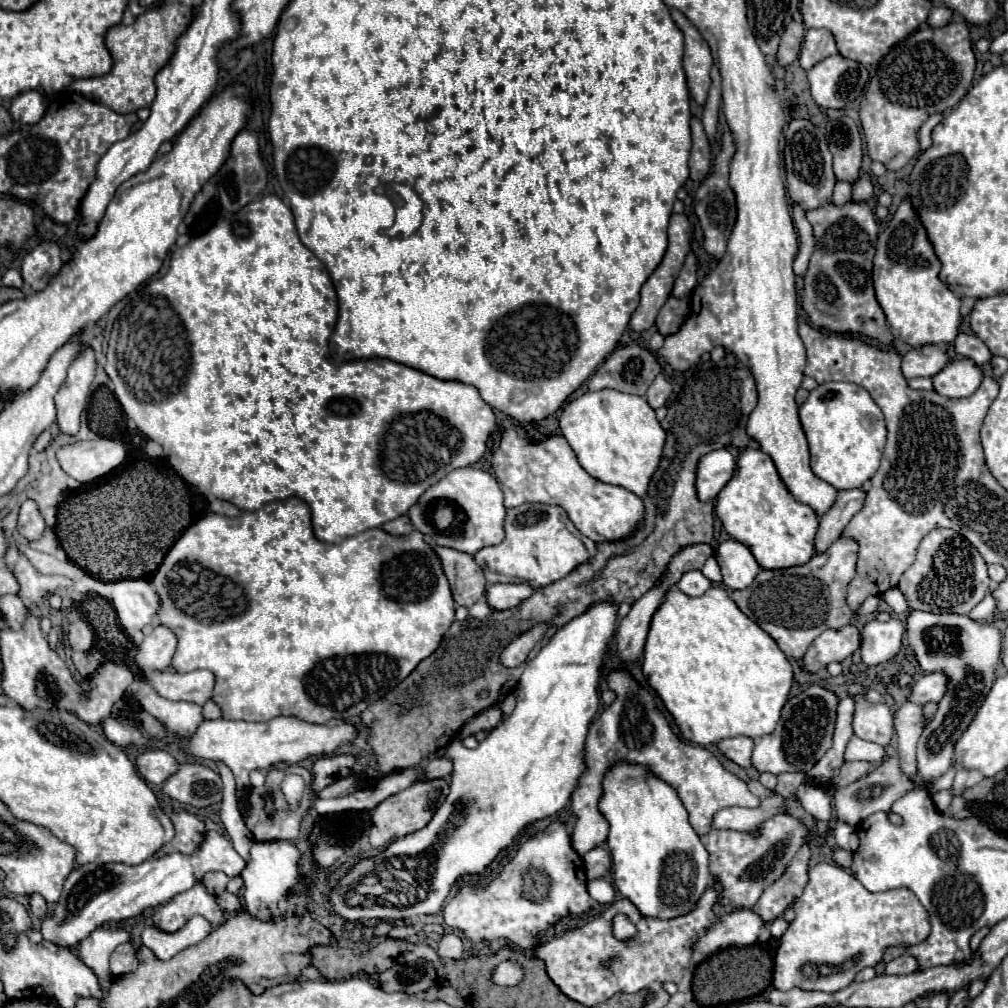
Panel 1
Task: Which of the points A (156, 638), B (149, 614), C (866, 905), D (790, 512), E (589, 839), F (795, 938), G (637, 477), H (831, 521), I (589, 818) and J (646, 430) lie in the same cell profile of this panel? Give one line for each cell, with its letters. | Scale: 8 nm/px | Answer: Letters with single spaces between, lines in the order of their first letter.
A
B
C F
D
E I
G J
H

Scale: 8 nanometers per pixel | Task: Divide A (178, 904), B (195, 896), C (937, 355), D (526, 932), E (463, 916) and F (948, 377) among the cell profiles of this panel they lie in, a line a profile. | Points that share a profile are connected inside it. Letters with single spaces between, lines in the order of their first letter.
A B
C
D E
F

